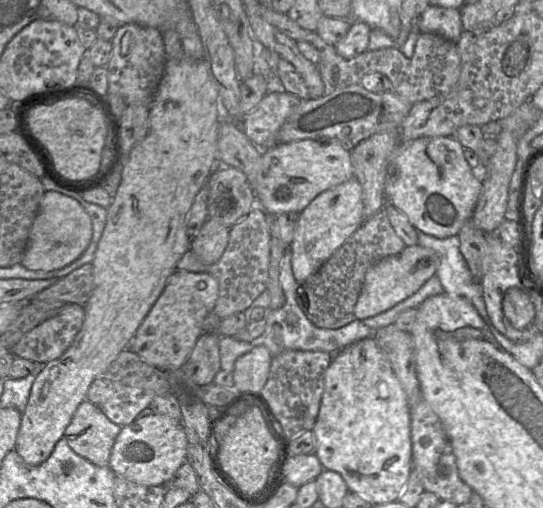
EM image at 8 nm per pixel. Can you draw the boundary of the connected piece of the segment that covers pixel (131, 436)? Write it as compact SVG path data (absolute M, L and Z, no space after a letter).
M151 414L123 426L113 446L110 468L116 476L132 482L158 486L167 484L187 461L188 442L181 421L162 414Z

